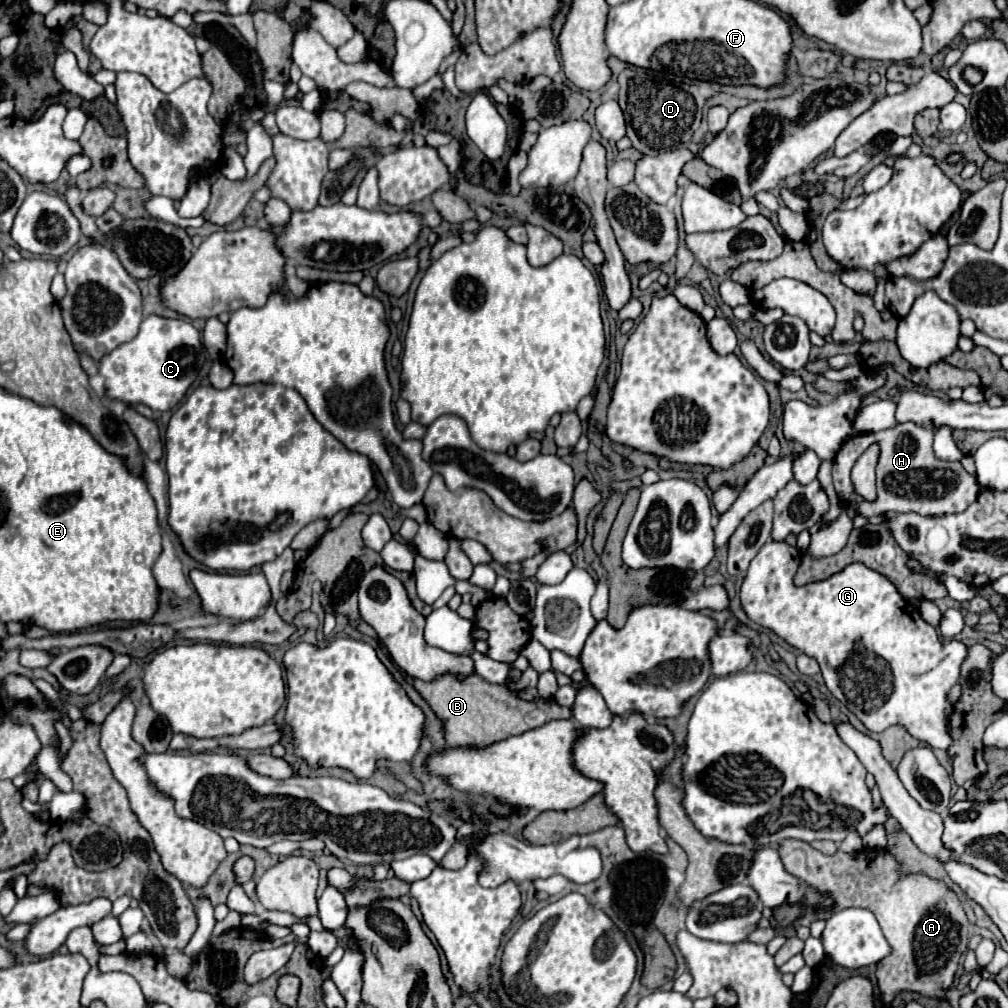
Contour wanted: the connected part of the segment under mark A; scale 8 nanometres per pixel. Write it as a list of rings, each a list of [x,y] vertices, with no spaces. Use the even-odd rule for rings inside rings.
[[[783,840],[783,842],[779,842],[779,856],[789,874],[807,882],[811,888],[819,890],[823,896],[831,896],[835,900],[833,908],[815,910],[813,912],[815,918],[827,920],[837,910],[843,910],[849,906],[867,908],[875,914],[875,918],[881,924],[883,936],[891,946],[891,954],[885,956],[877,964],[877,982],[879,982],[883,1000],[893,1000],[895,994],[901,990],[917,992],[917,994],[929,996],[929,998],[941,998],[941,1000],[945,998],[947,990],[953,984],[953,978],[955,978],[955,972],[959,966],[959,958],[967,950],[969,922],[965,918],[965,912],[963,912],[957,896],[943,882],[931,880],[923,874],[909,874],[907,878],[901,878],[899,866],[897,866],[893,854],[887,850],[861,850],[857,854],[845,854],[839,850],[833,856],[825,856],[803,840]]]

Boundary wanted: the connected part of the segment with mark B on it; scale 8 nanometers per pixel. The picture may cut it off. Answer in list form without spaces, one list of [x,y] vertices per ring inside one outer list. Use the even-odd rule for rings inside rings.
[[[473,674],[465,680],[457,680],[453,676],[441,676],[433,682],[413,680],[417,692],[427,700],[433,708],[435,716],[443,722],[445,742],[449,746],[487,746],[491,742],[505,740],[515,734],[523,734],[533,726],[541,726],[549,720],[565,720],[571,718],[571,710],[559,706],[555,700],[535,700],[527,702],[509,692],[501,684],[489,684],[481,676]],[[527,714],[539,714],[539,724],[527,724]]]

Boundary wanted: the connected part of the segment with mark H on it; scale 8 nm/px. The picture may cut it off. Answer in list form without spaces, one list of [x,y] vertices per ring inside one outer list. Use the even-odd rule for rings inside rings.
[[[899,424],[881,432],[869,432],[851,436],[833,460],[833,484],[835,490],[845,504],[843,514],[829,524],[825,530],[819,530],[811,536],[811,544],[805,554],[811,558],[825,558],[837,554],[849,538],[853,528],[853,512],[859,510],[863,516],[879,516],[881,512],[917,512],[921,516],[941,516],[941,514],[957,514],[963,512],[977,498],[977,484],[973,476],[965,472],[961,462],[943,462],[933,456],[933,434],[929,428],[921,428],[917,424]],[[871,446],[879,446],[879,460],[875,466],[877,476],[877,500],[865,502],[853,492],[851,468],[855,460]]]

